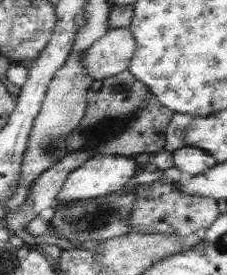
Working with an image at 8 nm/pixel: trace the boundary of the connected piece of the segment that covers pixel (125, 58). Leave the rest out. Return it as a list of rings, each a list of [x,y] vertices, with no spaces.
[[[119,27],[109,29],[101,41],[95,41],[91,49],[85,51],[83,65],[95,81],[115,77],[129,69],[135,55],[135,37],[131,29]]]

